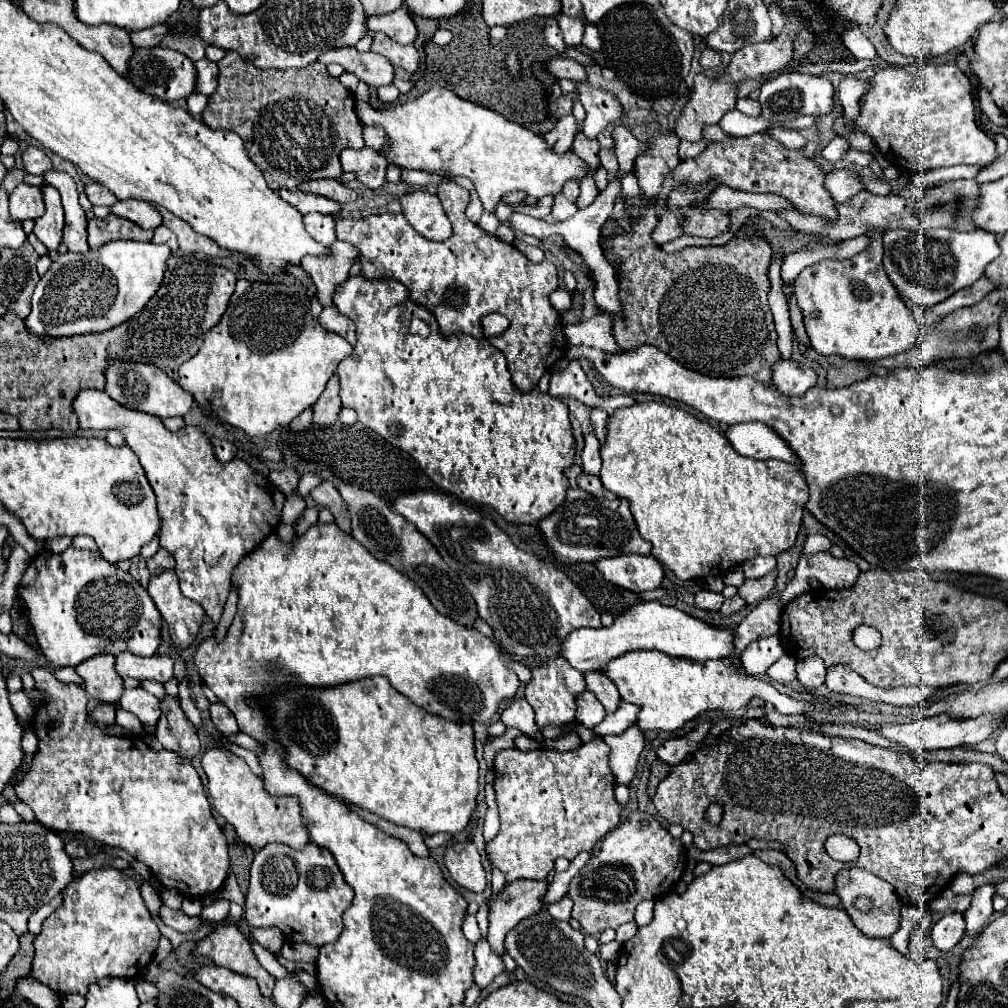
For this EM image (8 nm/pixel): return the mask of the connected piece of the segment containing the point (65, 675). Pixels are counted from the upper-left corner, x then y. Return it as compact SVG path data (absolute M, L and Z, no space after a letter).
M67 667L67 669L57 669L55 671L55 677L57 679L61 679L63 683L75 683L78 685L82 685L82 678L77 675L77 671L75 669L71 669L71 667Z

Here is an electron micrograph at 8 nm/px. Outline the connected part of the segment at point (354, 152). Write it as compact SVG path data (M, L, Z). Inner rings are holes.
M345 149L341 151L341 167L343 171L357 173L357 179L371 189L379 189L385 183L387 163L373 149Z

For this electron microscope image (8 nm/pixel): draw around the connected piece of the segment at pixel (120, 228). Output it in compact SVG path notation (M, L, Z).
M109 215L105 219L91 219L87 225L87 233L89 233L89 247L97 249L103 247L109 241L117 241L117 239L129 239L129 241L151 241L153 231L141 229L135 223Z

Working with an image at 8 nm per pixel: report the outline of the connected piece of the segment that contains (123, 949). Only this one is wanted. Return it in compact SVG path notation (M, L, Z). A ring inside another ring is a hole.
M93 869L81 875L79 879L73 879L63 889L63 895L63 907L55 909L43 921L43 929L35 937L35 959L31 973L27 975L31 981L43 983L59 995L87 995L89 985L101 981L103 977L137 977L145 973L147 963L151 963L155 955L161 933L143 901L141 887L137 881L117 869Z

